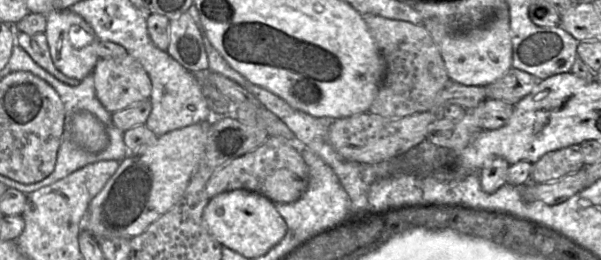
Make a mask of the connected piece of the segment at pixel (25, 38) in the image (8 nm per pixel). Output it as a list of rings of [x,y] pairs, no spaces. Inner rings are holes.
[[[17,32],[16,44],[27,52],[41,68],[60,82],[71,86],[76,86],[81,83],[82,80],[68,78],[56,69],[50,55],[47,37],[44,32],[36,34]]]

